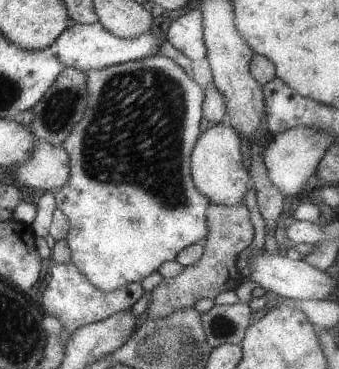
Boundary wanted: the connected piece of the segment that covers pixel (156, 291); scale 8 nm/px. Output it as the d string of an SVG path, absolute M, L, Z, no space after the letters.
M244 201L229 206L209 203L206 219L208 231L200 259L192 265L184 266L176 277L162 278L162 281L151 290L146 309L150 321L164 319L184 307L193 307L199 299L212 300L218 293L235 288L241 283L243 277L236 269L237 255L249 245L254 236Z

